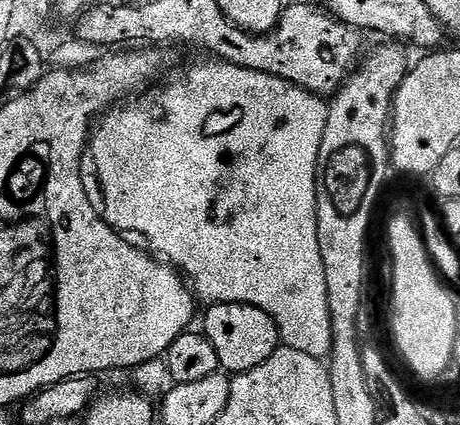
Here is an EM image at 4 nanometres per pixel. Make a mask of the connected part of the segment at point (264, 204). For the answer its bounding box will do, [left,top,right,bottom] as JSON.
[89,60,333,359]

